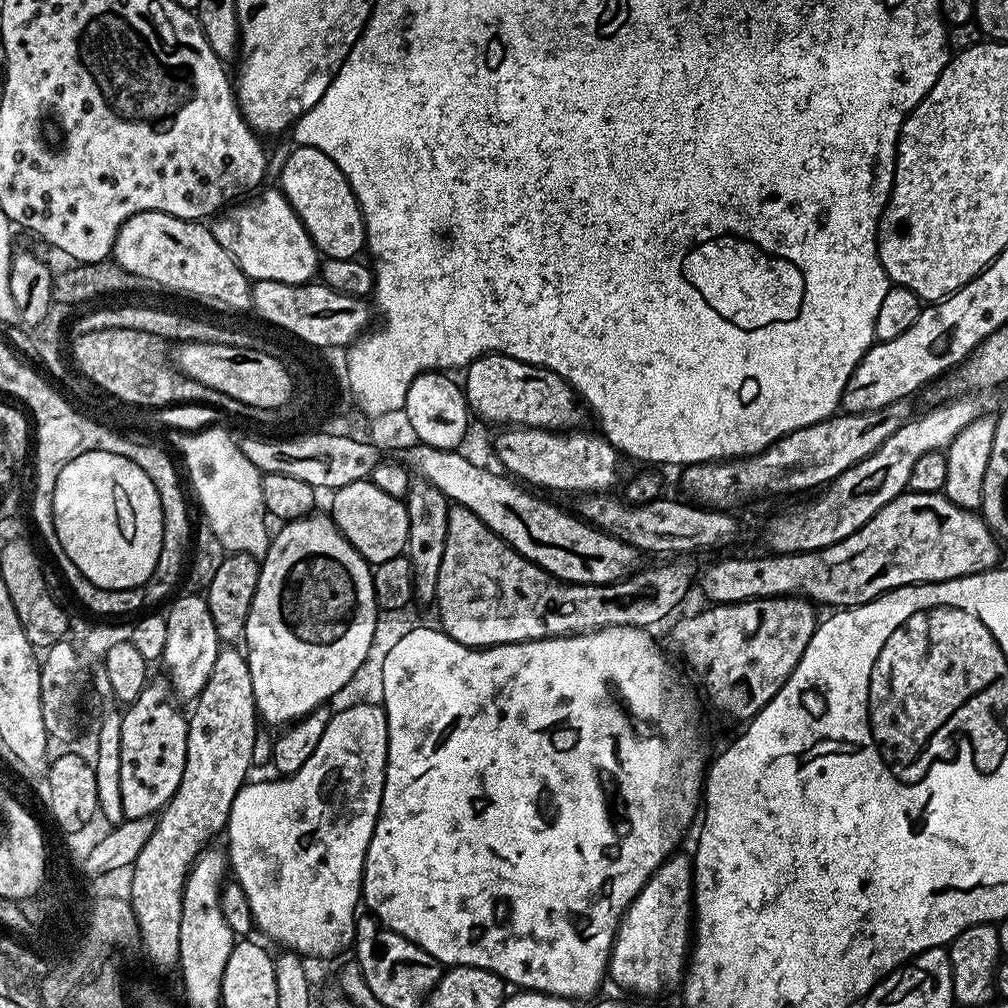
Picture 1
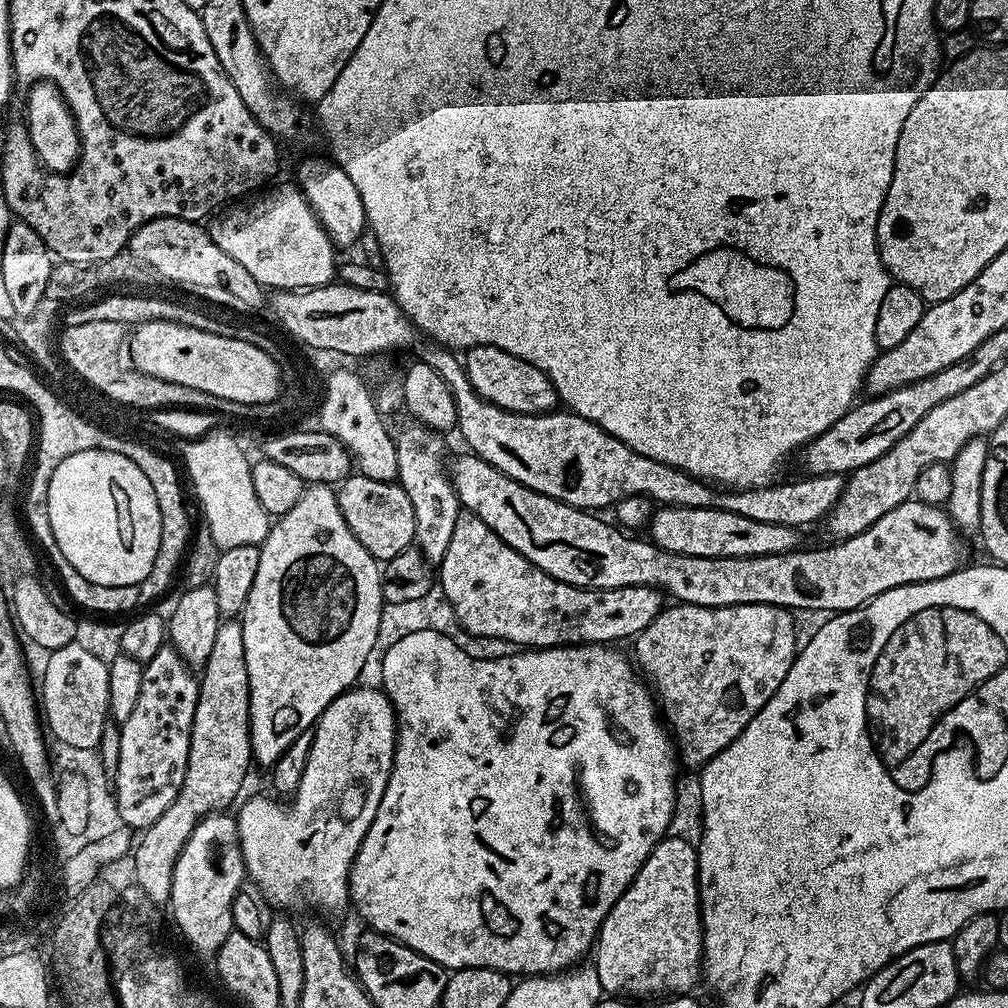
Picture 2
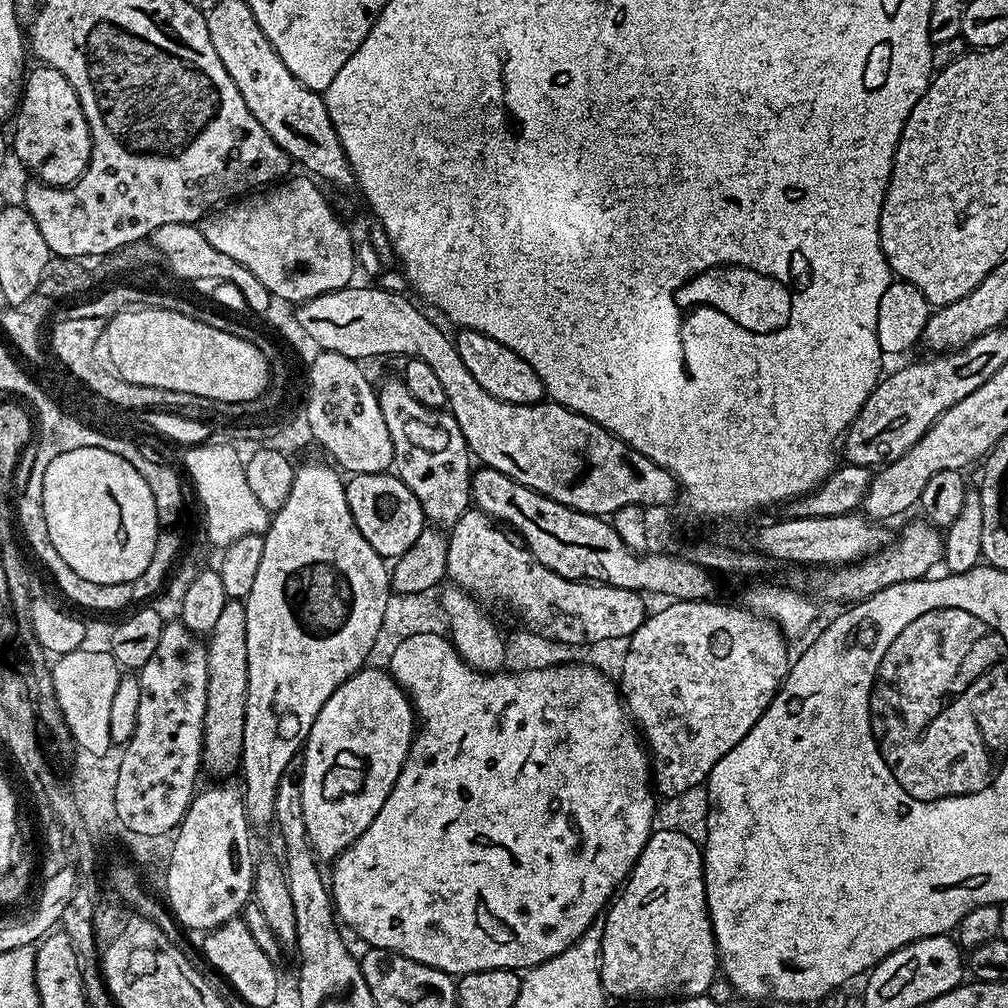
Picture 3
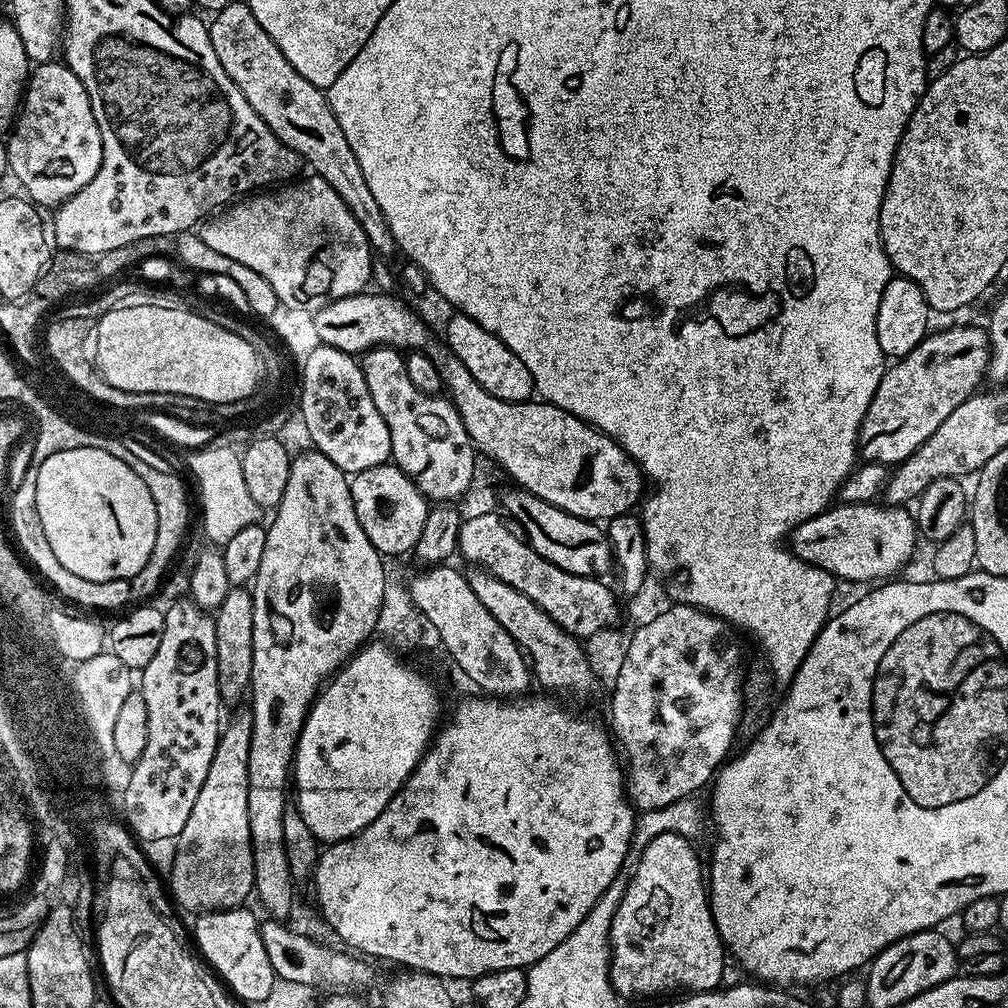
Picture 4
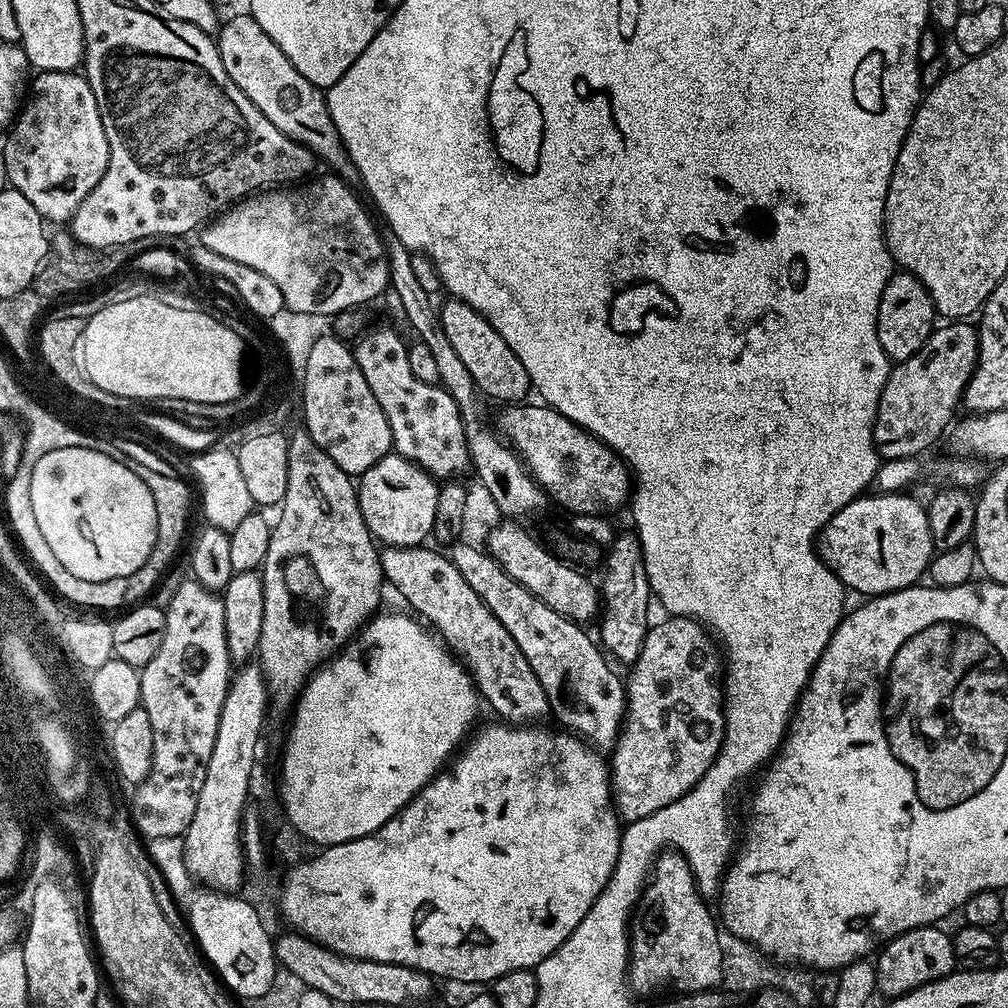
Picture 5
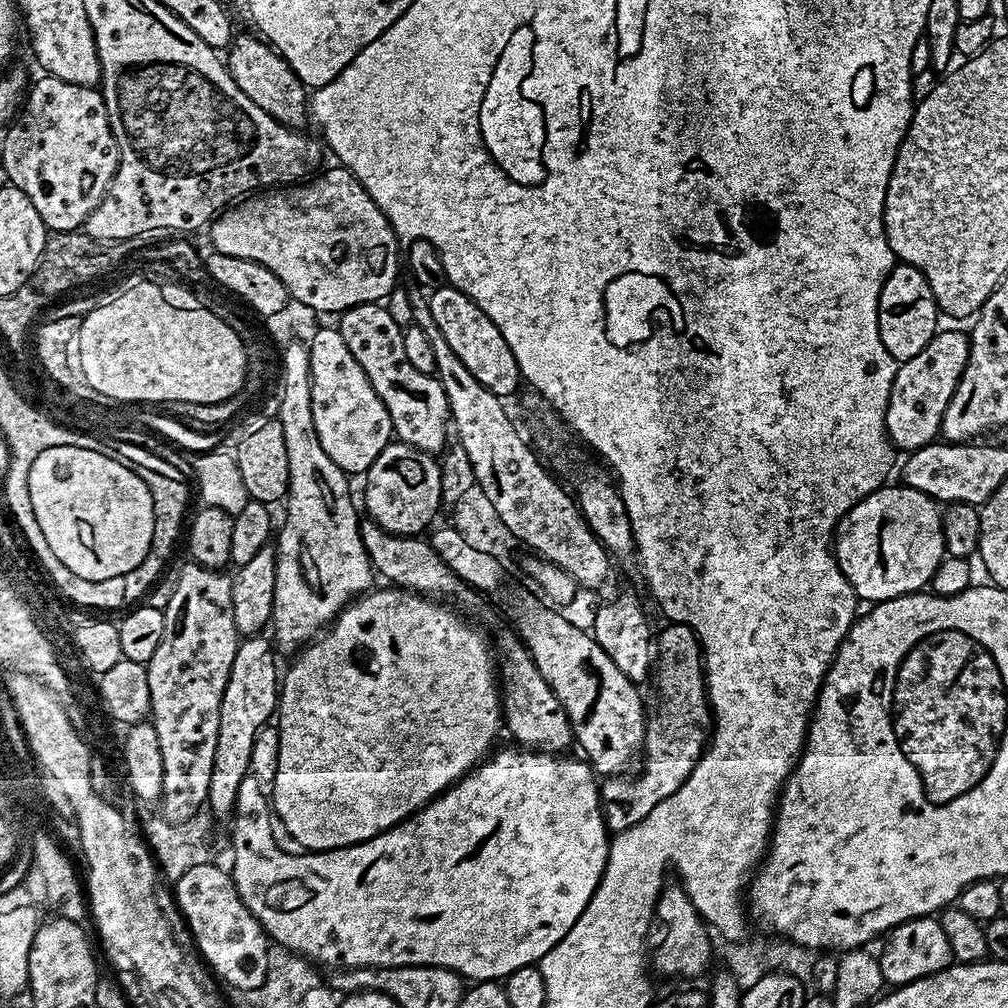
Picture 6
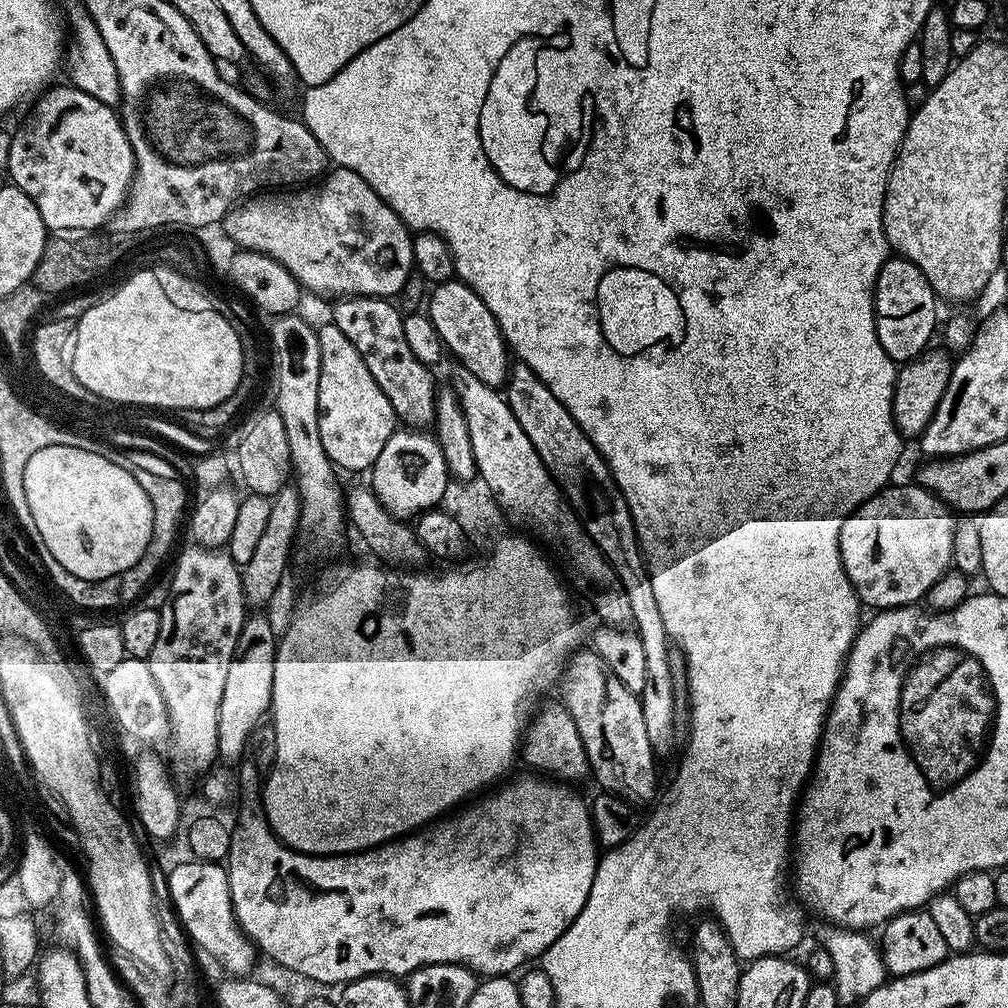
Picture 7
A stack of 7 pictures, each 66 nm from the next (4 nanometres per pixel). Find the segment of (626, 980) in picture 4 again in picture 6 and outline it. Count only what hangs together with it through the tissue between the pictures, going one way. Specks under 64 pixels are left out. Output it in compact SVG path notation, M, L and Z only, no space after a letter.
M678 884L667 885L656 902L653 926L649 933L649 941L654 941L654 950L650 952L650 962L666 976L678 978L694 978L700 975L708 966L710 960L710 938L708 928L696 908L690 902L689 896Z

